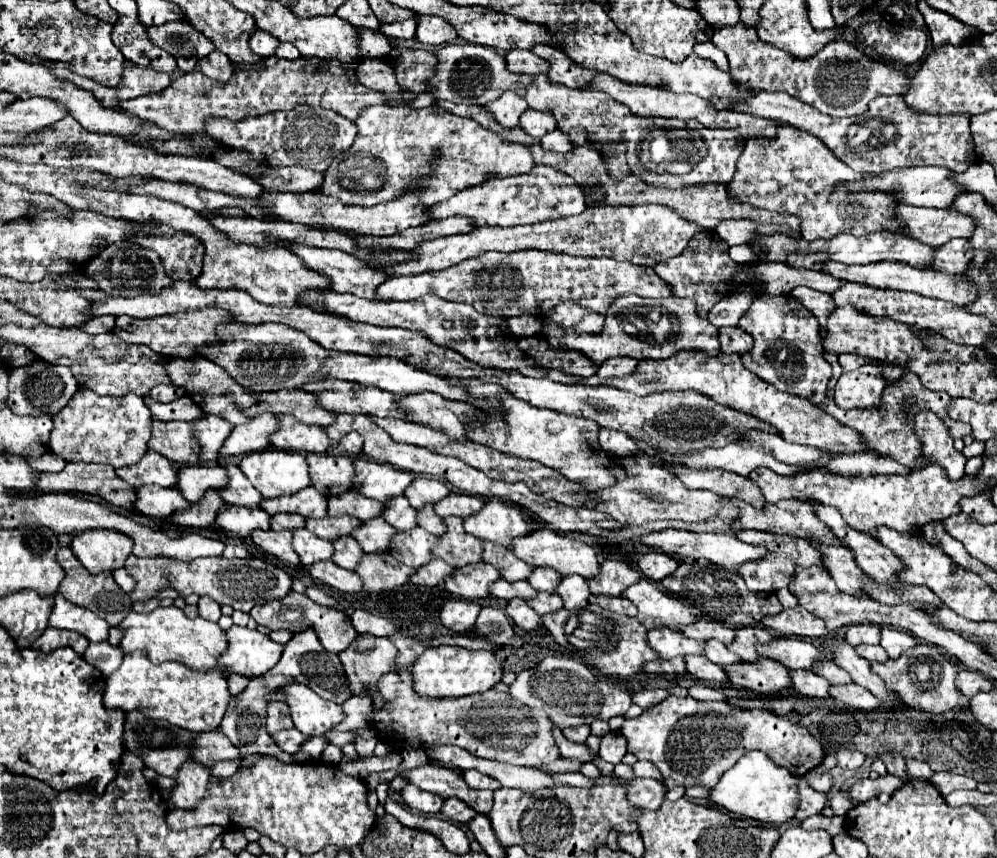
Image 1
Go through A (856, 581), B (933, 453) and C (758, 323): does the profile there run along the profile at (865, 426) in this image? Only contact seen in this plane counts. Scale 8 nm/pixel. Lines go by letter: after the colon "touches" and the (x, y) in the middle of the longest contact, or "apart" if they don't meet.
A: apart
B: touches (938, 418)
C: touches (829, 378)

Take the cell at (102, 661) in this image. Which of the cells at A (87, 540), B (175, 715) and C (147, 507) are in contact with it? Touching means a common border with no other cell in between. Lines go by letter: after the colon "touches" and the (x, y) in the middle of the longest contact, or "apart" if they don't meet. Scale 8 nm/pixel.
A: apart
B: touches (118, 667)
C: apart

